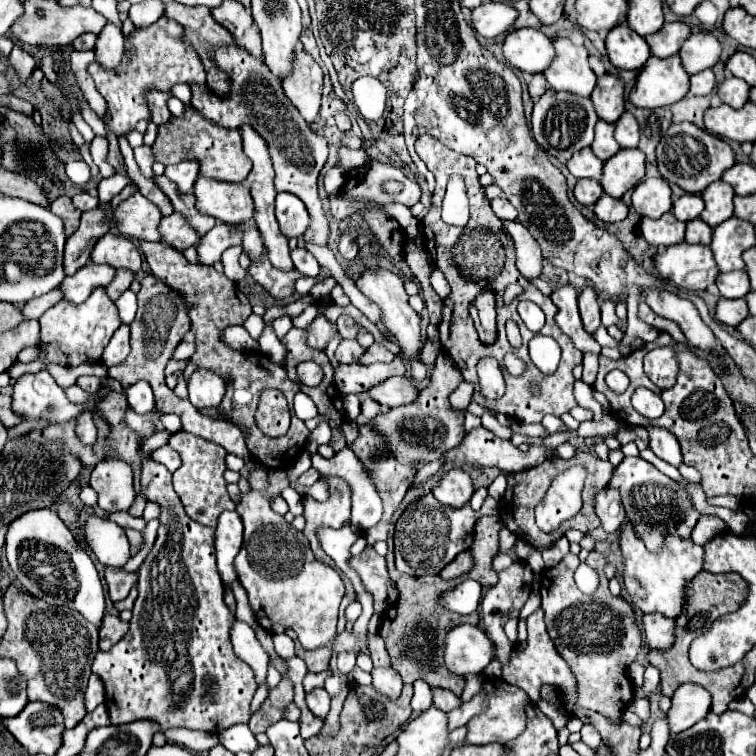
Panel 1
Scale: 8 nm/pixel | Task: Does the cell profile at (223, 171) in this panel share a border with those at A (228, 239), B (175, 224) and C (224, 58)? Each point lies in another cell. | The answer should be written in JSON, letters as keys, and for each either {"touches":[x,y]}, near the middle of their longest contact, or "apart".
{"A":"apart","B":"apart","C":{"touches":[210,119]}}

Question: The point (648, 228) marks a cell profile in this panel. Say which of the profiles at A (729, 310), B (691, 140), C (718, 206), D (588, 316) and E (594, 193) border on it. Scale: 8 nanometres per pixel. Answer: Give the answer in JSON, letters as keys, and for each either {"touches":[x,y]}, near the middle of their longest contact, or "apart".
{"A":"apart","B":"apart","C":"apart","D":"apart","E":"apart"}

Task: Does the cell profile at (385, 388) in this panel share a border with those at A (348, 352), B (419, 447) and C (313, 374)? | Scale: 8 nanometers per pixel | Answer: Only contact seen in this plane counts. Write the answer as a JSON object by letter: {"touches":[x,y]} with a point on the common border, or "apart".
{"A":"apart","B":{"touches":[408,403]},"C":"apart"}

